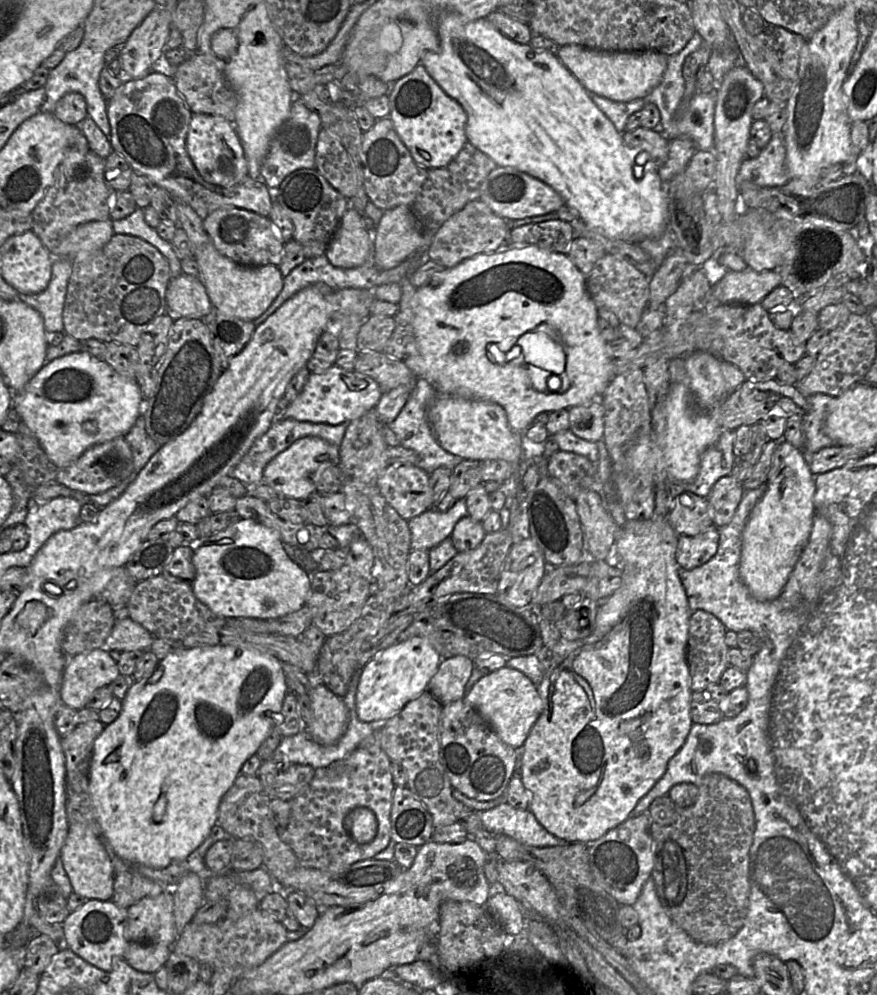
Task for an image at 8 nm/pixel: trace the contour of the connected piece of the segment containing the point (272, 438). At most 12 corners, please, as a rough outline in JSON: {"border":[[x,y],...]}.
{"border":[[289,418],[256,439],[231,476],[262,482],[266,465],[296,440],[314,436],[339,447],[348,423]]}

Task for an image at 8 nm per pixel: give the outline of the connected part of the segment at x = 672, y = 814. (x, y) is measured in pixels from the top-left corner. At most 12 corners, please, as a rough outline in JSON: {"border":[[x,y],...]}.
{"border":[[702,779],[648,811],[651,877],[694,941],[735,936],[750,896],[747,790]]}

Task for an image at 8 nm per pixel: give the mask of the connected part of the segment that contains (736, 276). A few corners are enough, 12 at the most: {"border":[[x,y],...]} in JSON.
{"border":[[727,270],[709,298],[720,304],[761,303],[779,285],[773,270]]}

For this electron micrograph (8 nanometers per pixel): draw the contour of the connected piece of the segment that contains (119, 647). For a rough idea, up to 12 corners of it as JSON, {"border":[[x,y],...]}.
{"border":[[130,617],[115,622],[101,649],[150,651],[154,637]]}

